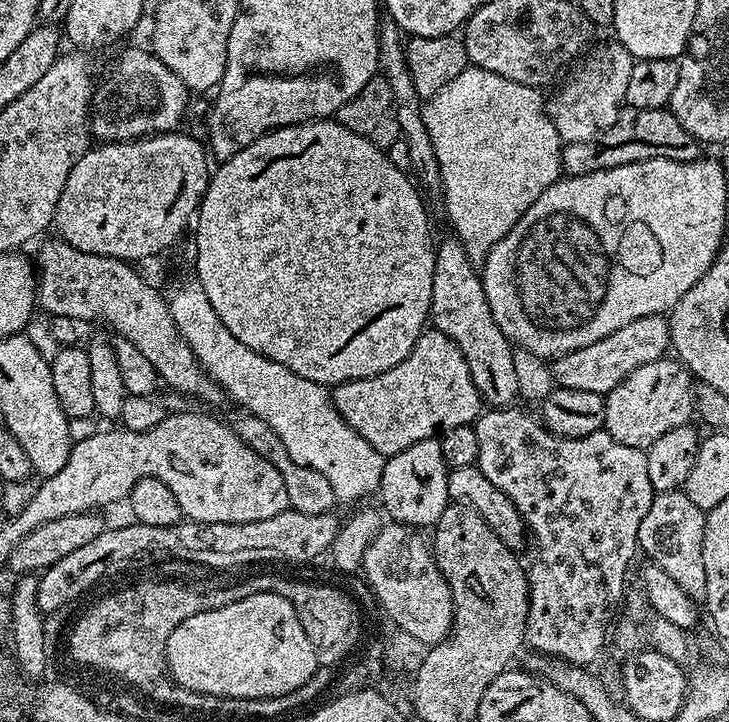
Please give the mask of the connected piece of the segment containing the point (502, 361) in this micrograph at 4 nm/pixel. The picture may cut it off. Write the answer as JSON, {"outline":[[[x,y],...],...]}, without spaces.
{"outline":[[[449,238],[435,245],[436,265],[430,298],[430,324],[433,329],[446,334],[462,350],[466,366],[470,366],[470,378],[478,390],[481,401],[488,406],[508,406],[519,397],[514,345],[498,330],[494,314],[490,314],[490,302],[486,302],[486,290],[477,265],[466,254],[464,243]]]}

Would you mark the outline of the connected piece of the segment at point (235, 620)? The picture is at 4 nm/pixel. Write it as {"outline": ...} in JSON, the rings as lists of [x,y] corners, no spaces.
{"outline":[[[274,593],[253,594],[230,606],[210,609],[186,618],[166,642],[167,675],[182,685],[185,692],[230,699],[272,699],[288,695],[314,674],[318,661],[308,632],[302,630],[298,614],[287,596]]]}

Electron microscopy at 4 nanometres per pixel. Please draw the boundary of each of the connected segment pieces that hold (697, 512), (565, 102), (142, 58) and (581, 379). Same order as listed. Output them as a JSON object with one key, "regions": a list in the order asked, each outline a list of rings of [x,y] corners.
{"regions":[[[[682,490],[657,492],[638,530],[639,551],[643,555],[645,552],[651,563],[662,566],[662,570],[666,570],[666,574],[670,574],[670,578],[674,578],[674,582],[678,582],[678,586],[682,586],[682,590],[697,602],[703,601],[706,594],[706,566],[702,566],[705,515]]],[[[619,42],[611,43],[604,44],[601,48],[593,47],[571,69],[572,76],[563,77],[552,100],[550,96],[547,101],[548,116],[554,122],[554,130],[558,130],[564,144],[583,142],[585,138],[594,138],[594,134],[606,130],[606,126],[614,126],[620,117],[621,108],[625,107],[626,85],[630,83],[634,58]]],[[[128,46],[120,56],[120,61],[108,72],[104,81],[99,81],[94,92],[94,107],[90,112],[90,132],[97,141],[115,142],[118,140],[140,140],[144,136],[157,136],[163,132],[175,132],[181,127],[180,119],[188,108],[190,90],[156,56],[155,52],[144,46]]],[[[667,315],[638,318],[634,322],[626,322],[626,326],[622,326],[622,330],[614,330],[614,334],[606,334],[606,338],[598,338],[598,342],[590,342],[590,346],[582,346],[582,350],[557,356],[550,364],[552,376],[561,388],[591,390],[605,397],[610,390],[614,390],[614,386],[618,386],[618,382],[634,374],[638,366],[665,359],[671,342]]]]}

